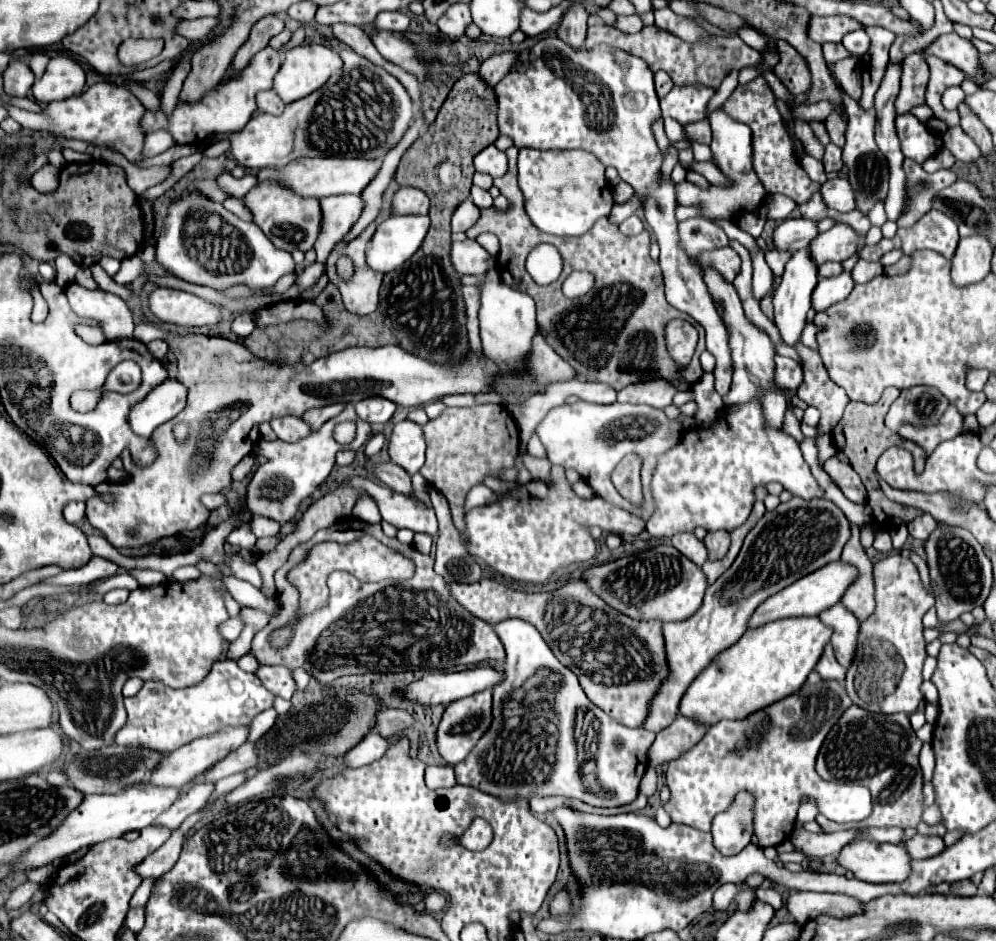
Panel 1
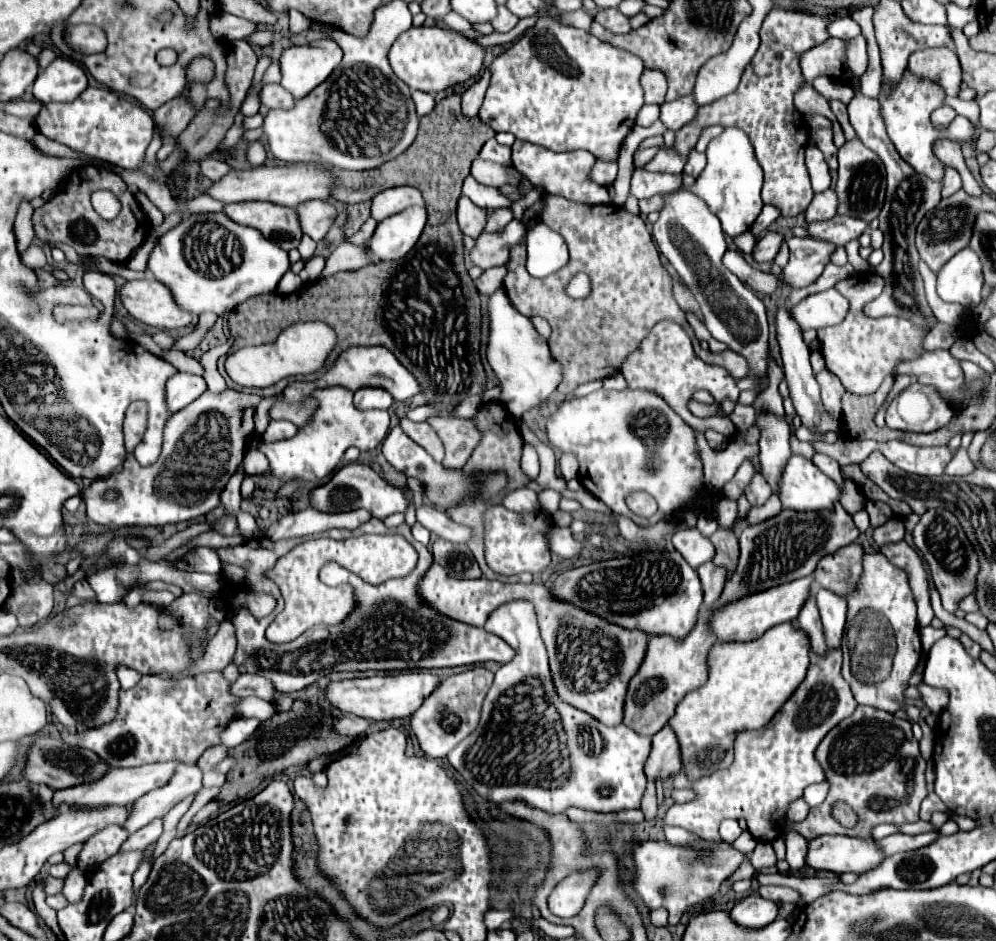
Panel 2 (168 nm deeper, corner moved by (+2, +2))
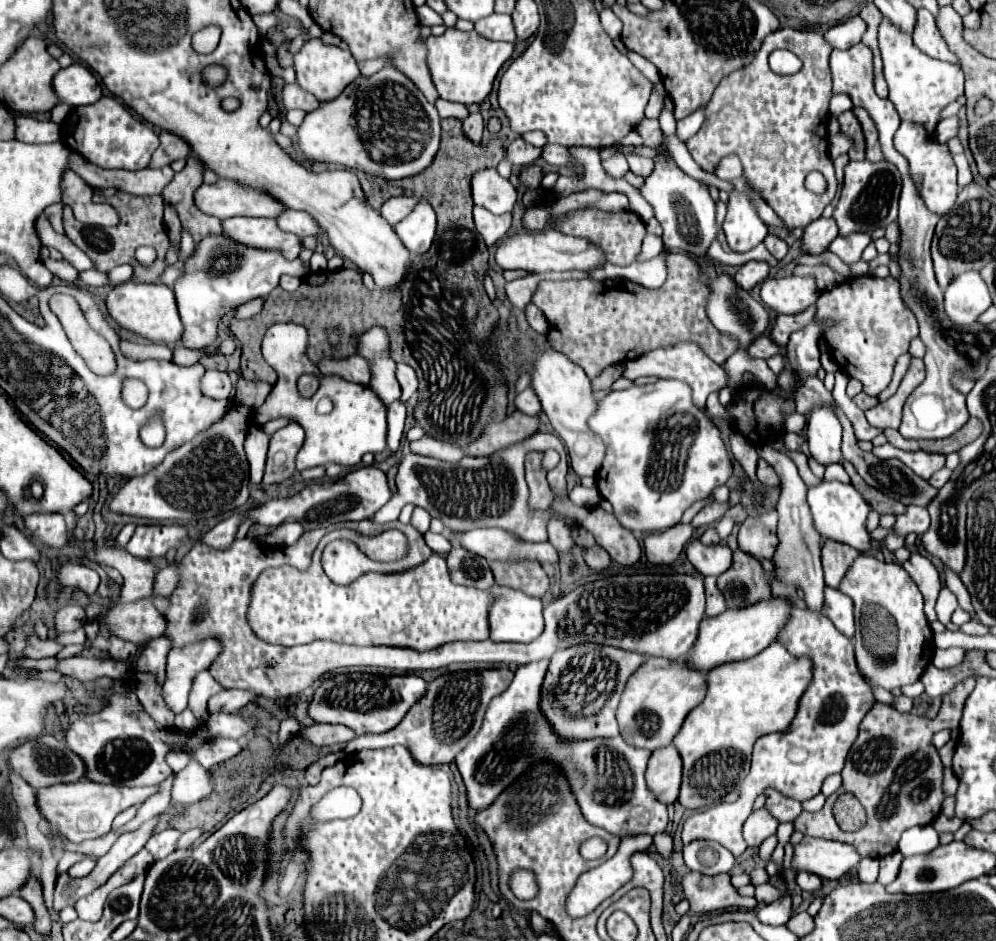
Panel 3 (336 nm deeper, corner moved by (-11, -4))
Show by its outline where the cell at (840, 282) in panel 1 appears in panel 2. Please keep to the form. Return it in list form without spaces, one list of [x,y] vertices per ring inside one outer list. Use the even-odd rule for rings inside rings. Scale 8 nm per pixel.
[[[827,289],[823,293],[809,295],[799,305],[795,305],[793,319],[797,319],[801,331],[821,329],[841,323],[847,315],[847,309],[849,303],[843,299],[843,295],[835,289]]]

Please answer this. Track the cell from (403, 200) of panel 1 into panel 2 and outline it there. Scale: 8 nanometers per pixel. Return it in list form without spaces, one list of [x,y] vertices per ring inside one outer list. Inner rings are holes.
[[[393,187],[393,189],[385,189],[381,193],[377,193],[371,199],[371,217],[375,221],[381,221],[389,215],[395,215],[411,205],[425,205],[421,191],[417,191],[415,187]]]

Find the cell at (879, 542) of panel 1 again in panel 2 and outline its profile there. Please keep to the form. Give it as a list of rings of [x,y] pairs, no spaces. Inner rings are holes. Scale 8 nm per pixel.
[[[899,541],[895,545],[883,545],[881,553],[889,559],[891,565],[903,569],[909,575],[909,585],[911,585],[915,605],[917,605],[917,621],[921,627],[929,625],[935,615],[933,615],[931,601],[929,601],[927,573],[925,573],[923,561],[917,555],[917,551],[913,547],[909,547],[905,541]]]

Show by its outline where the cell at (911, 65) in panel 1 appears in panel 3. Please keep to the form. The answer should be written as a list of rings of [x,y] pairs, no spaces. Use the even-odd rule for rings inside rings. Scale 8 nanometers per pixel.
[[[924,9],[918,11],[918,25],[916,25],[912,37],[914,37],[914,45],[918,45],[918,49],[922,53],[926,53],[928,57],[960,65],[958,57],[948,49],[944,37],[940,35],[934,17],[930,17],[930,13],[926,13]]]

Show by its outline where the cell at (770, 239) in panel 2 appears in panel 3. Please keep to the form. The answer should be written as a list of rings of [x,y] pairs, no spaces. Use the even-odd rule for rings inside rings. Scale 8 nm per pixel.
[[[748,261],[738,269],[738,273],[734,277],[736,277],[738,285],[742,285],[744,289],[752,289],[760,281],[764,281],[768,277],[768,273],[770,273],[768,261]]]

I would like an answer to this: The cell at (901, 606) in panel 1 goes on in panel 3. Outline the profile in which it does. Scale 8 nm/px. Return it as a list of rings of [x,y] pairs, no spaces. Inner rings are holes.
[[[860,555],[858,561],[854,561],[854,565],[850,567],[850,573],[846,573],[840,591],[854,601],[854,617],[862,635],[862,643],[854,643],[860,673],[886,691],[918,681],[934,655],[934,637],[930,623],[926,621],[922,611],[922,593],[906,575],[906,571],[898,563],[884,563],[876,557]]]

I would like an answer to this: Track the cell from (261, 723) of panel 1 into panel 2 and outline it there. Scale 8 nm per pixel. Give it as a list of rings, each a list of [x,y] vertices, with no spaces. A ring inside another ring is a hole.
[[[233,719],[221,733],[221,745],[233,749],[241,745],[259,727],[257,719]]]

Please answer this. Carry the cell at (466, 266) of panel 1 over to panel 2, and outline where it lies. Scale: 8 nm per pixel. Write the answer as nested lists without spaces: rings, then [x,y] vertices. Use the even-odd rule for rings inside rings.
[[[513,219],[503,231],[499,233],[487,233],[483,231],[477,241],[473,251],[469,253],[469,259],[473,265],[479,265],[481,269],[505,265],[509,261],[509,251],[513,245],[521,243],[527,235],[525,223]]]

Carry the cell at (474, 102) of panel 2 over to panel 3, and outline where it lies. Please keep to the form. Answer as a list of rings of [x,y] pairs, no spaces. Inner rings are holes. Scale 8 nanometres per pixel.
[[[470,113],[464,119],[464,133],[466,137],[470,137],[470,141],[480,141],[482,133],[484,133],[484,119],[480,113]]]

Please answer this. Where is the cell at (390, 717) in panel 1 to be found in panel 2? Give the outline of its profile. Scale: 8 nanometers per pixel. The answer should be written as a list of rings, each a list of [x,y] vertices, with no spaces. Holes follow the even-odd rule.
[[[339,717],[339,719],[333,719],[333,731],[337,731],[339,735],[357,737],[369,731],[369,721],[361,717]]]

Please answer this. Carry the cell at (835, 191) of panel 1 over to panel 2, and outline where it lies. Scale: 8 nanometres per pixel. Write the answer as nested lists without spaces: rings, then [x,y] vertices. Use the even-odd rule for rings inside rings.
[[[827,189],[813,197],[811,205],[805,211],[805,221],[807,223],[825,221],[825,219],[833,219],[835,215],[837,215],[837,195],[833,189]]]

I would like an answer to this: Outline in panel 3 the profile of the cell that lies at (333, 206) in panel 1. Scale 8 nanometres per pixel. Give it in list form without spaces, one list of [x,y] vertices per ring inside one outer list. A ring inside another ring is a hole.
[[[288,209],[286,213],[282,213],[282,217],[276,217],[276,221],[278,221],[280,229],[296,233],[302,239],[308,235],[320,235],[320,231],[322,231],[320,225],[316,223],[316,219],[306,211]]]

